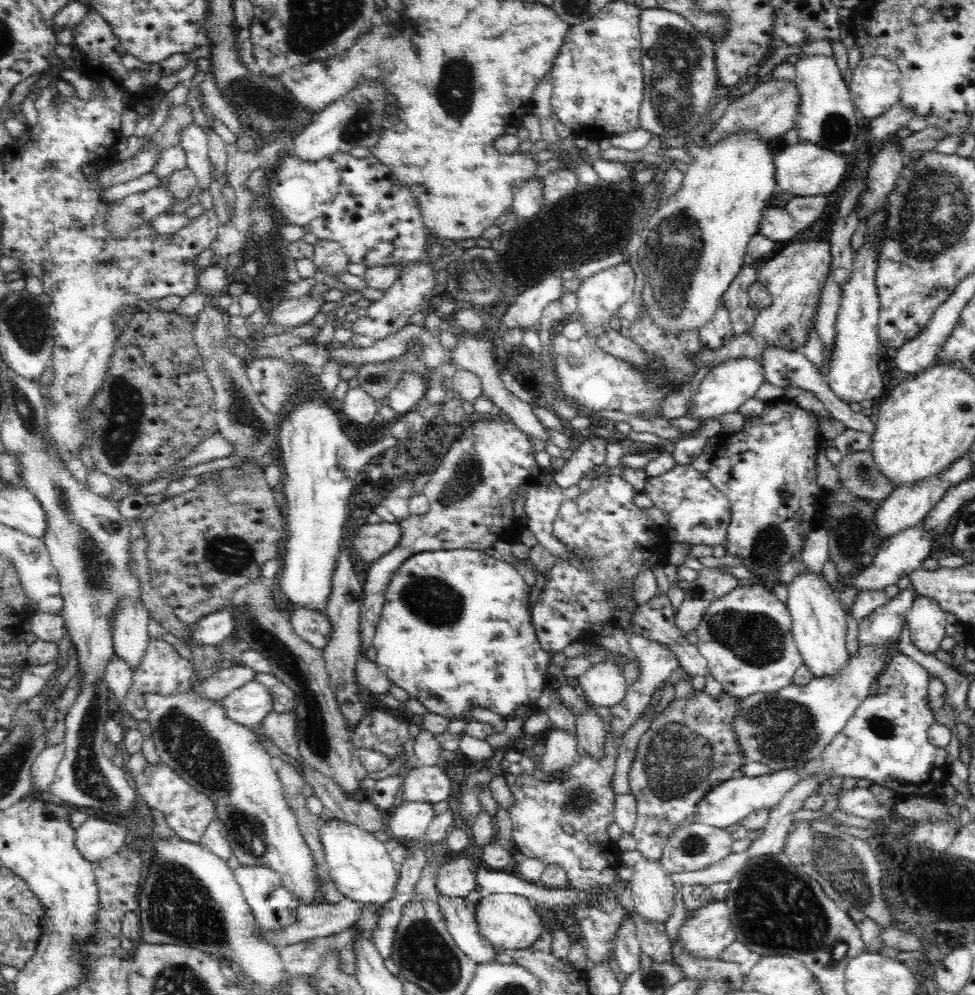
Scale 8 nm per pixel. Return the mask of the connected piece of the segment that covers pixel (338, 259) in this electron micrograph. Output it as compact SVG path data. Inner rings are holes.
M320 239L314 244L311 260L314 261L318 271L324 271L337 279L339 279L338 274L347 271L347 266L351 262L340 244L332 240Z

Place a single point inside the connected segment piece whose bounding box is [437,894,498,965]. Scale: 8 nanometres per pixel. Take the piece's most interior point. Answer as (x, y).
(463, 927)

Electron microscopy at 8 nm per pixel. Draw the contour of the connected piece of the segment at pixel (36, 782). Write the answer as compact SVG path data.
M65 744L48 745L36 758L31 769L32 788L30 792L40 794L53 784L56 770L64 759Z

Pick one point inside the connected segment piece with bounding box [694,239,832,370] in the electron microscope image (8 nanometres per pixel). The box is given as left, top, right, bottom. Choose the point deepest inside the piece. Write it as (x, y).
(795, 276)

